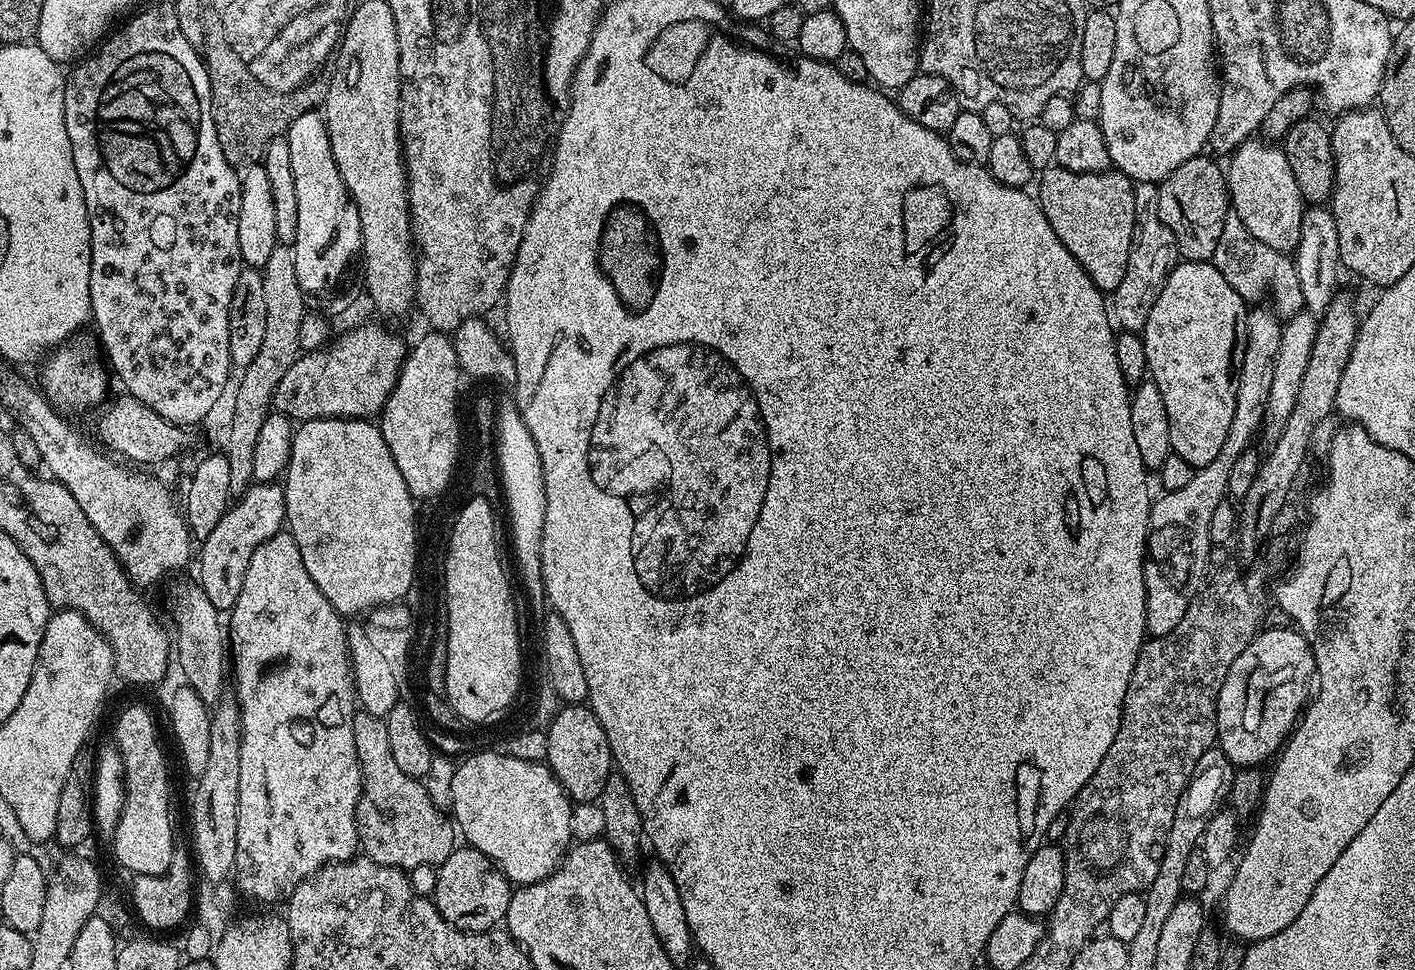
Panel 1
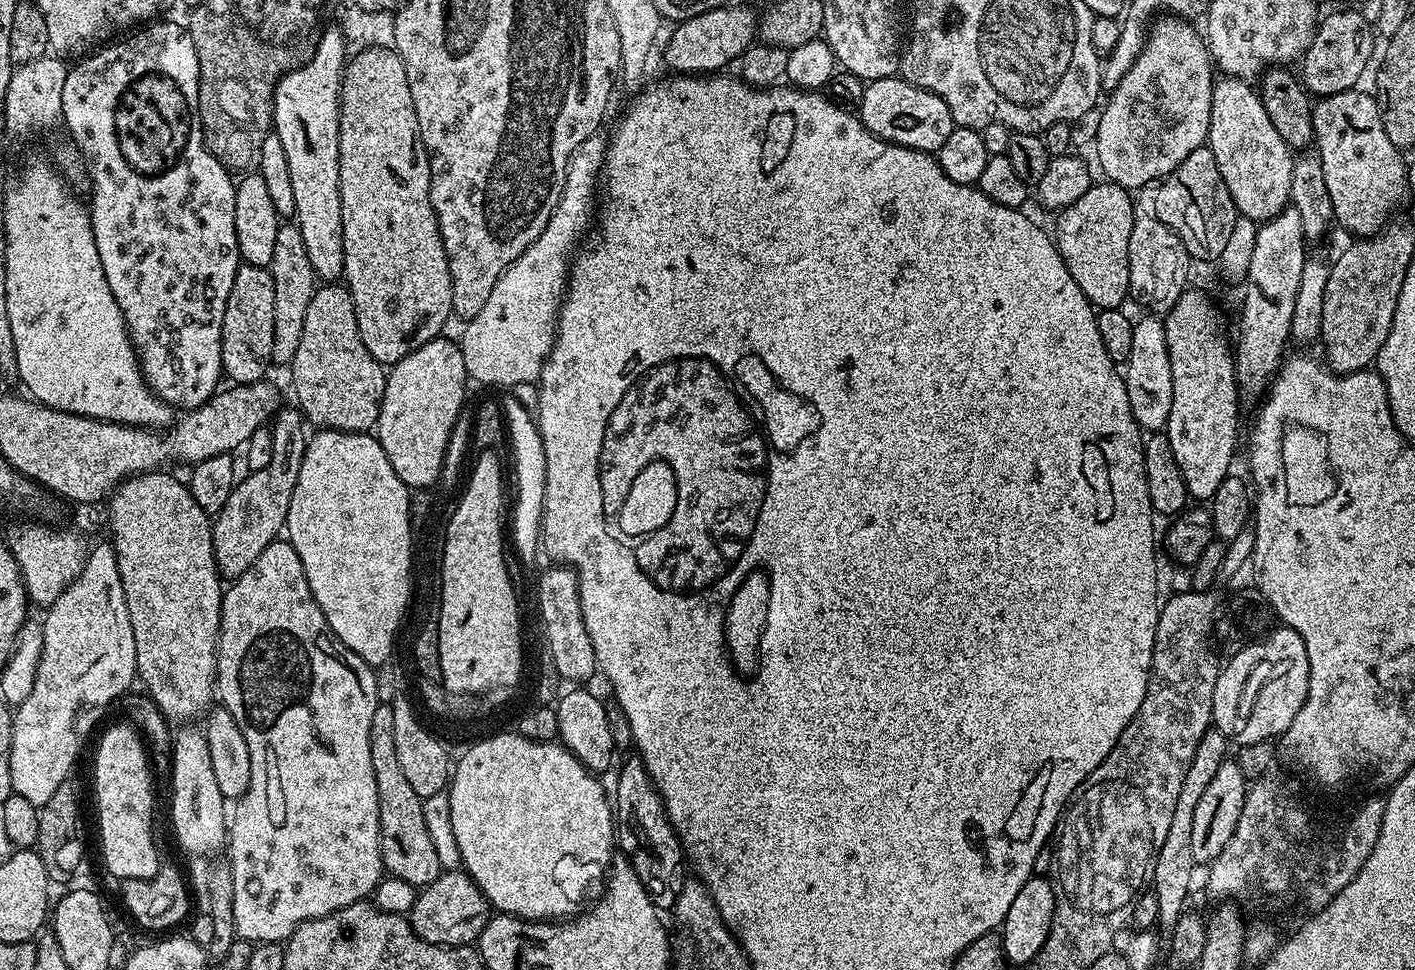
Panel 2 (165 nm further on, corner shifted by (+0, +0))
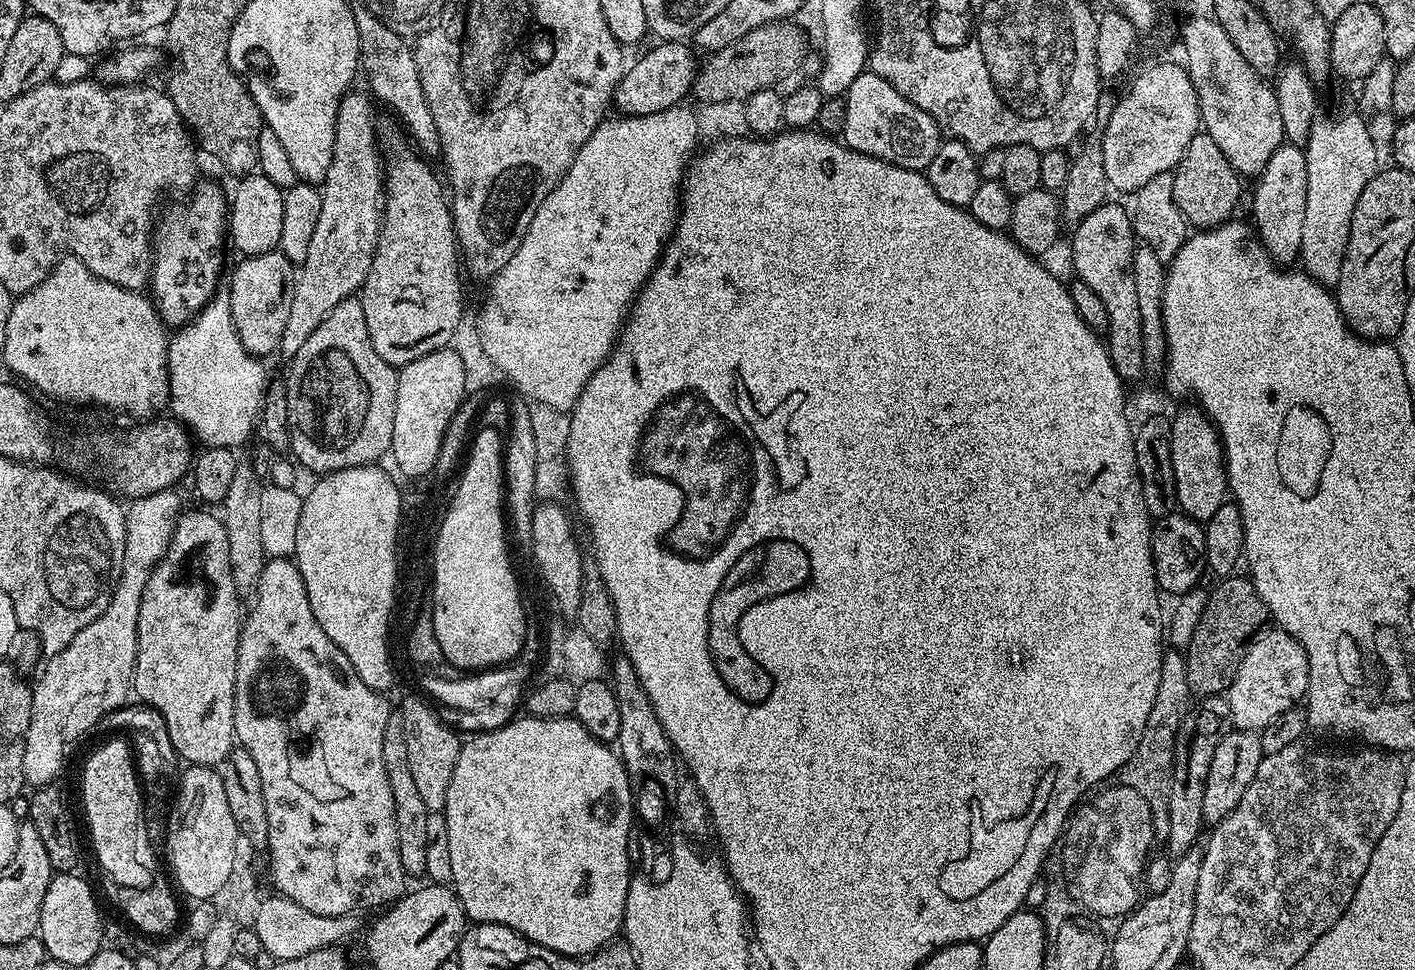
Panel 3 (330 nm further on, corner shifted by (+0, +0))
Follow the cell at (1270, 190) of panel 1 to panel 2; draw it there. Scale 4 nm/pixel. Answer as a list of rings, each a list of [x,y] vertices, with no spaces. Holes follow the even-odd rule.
[[[1236,76],[1219,77],[1212,86],[1207,145],[1234,200],[1237,213],[1261,224],[1289,205],[1294,154],[1271,125],[1259,93]]]

